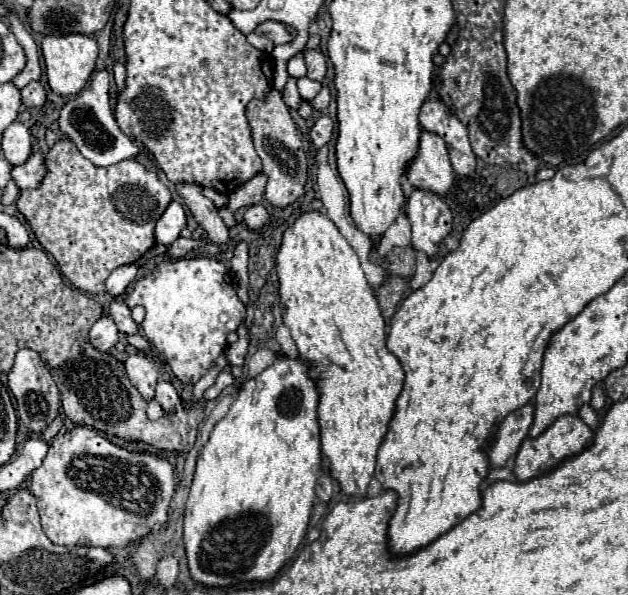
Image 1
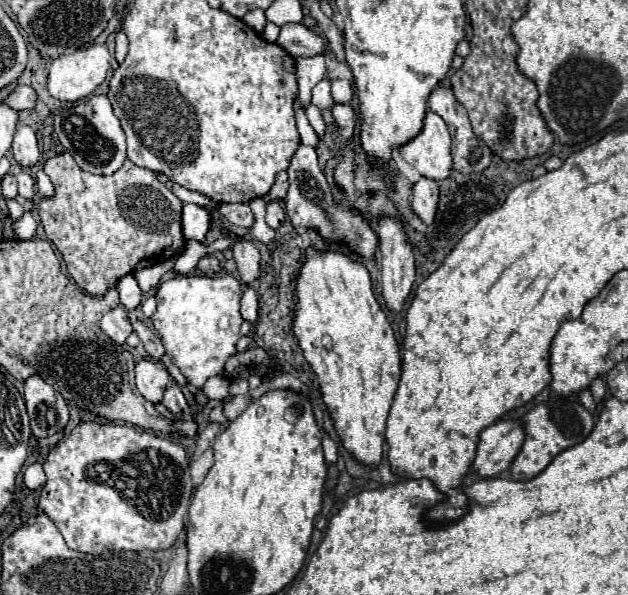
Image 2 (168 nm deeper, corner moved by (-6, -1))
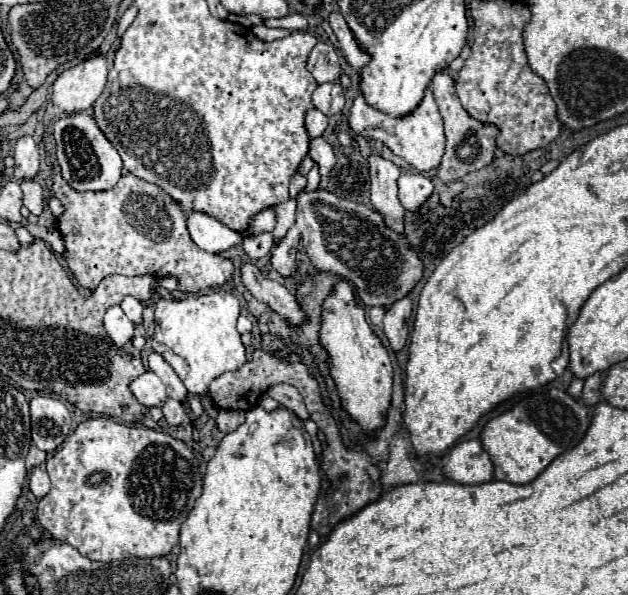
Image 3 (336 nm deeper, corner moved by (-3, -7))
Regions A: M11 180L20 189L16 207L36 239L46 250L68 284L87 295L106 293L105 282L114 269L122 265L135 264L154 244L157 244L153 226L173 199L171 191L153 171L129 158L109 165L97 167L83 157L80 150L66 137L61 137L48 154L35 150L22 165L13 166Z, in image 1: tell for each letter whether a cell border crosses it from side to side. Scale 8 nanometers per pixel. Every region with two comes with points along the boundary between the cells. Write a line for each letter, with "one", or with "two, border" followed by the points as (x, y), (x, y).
A: two, border (45, 155), (47, 171), (39, 185), (35, 188), (26, 188), (20, 192)

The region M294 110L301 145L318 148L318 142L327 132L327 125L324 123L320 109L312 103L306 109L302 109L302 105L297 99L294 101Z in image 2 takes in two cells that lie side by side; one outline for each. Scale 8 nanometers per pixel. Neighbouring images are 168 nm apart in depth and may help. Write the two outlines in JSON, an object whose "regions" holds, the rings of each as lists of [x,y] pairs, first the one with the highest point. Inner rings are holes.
{"regions":[[[[294,101],[295,118],[297,122],[297,130],[300,133],[301,145],[312,146],[312,148],[318,148],[318,142],[320,137],[312,126],[310,126],[308,118],[305,113],[305,109],[302,109],[300,101]]],[[[314,104],[308,105],[305,109],[306,116],[308,118],[310,126],[314,129],[314,132],[318,134],[320,139],[322,139],[324,134],[327,132],[327,125],[324,123],[323,116],[318,107],[314,106]]]]}

